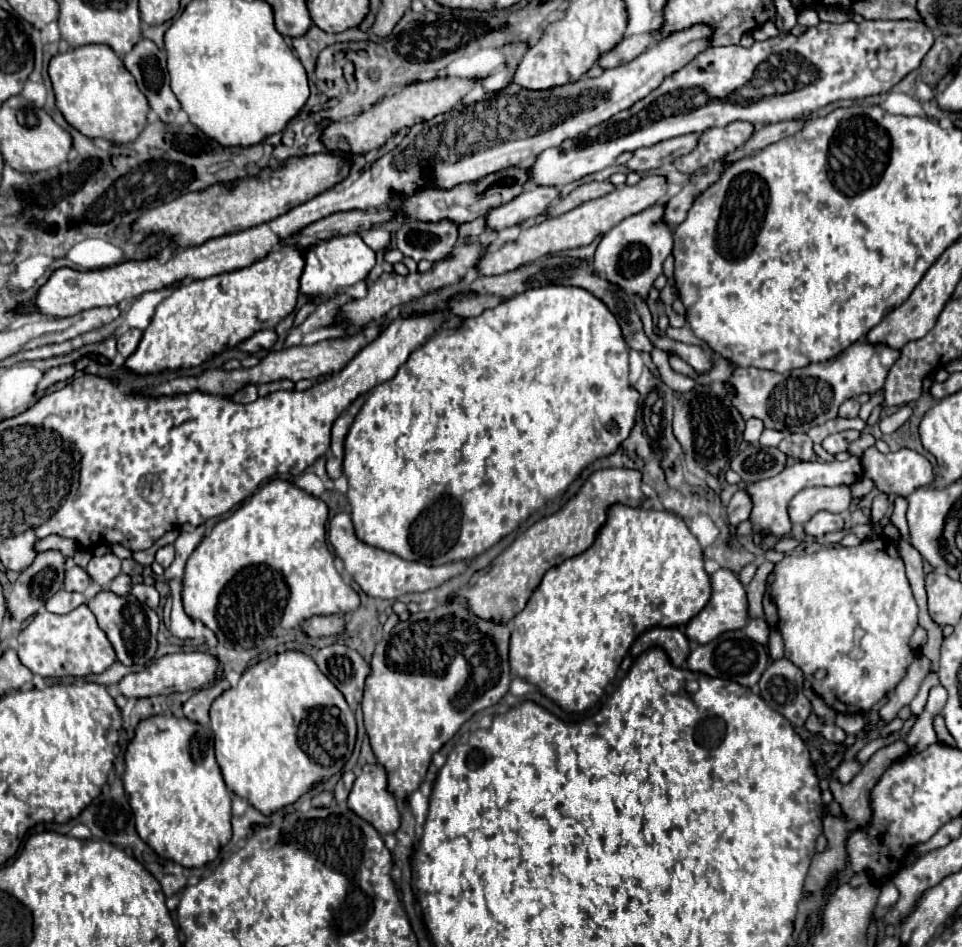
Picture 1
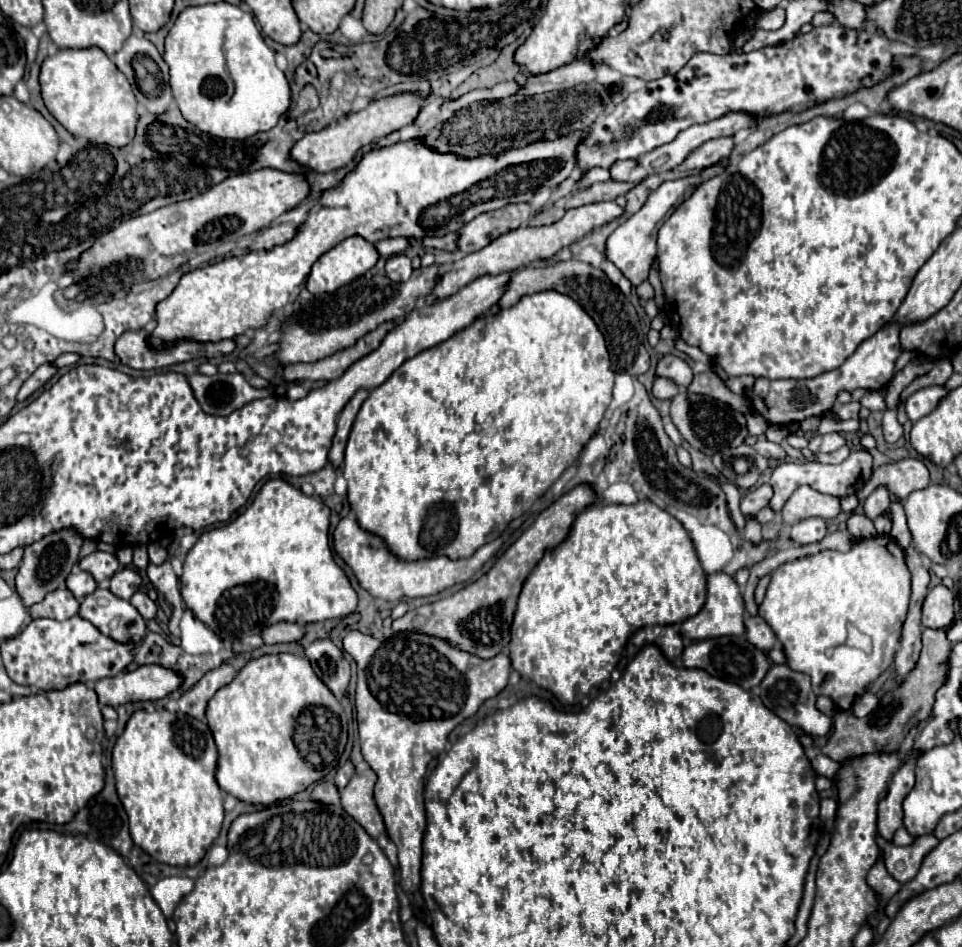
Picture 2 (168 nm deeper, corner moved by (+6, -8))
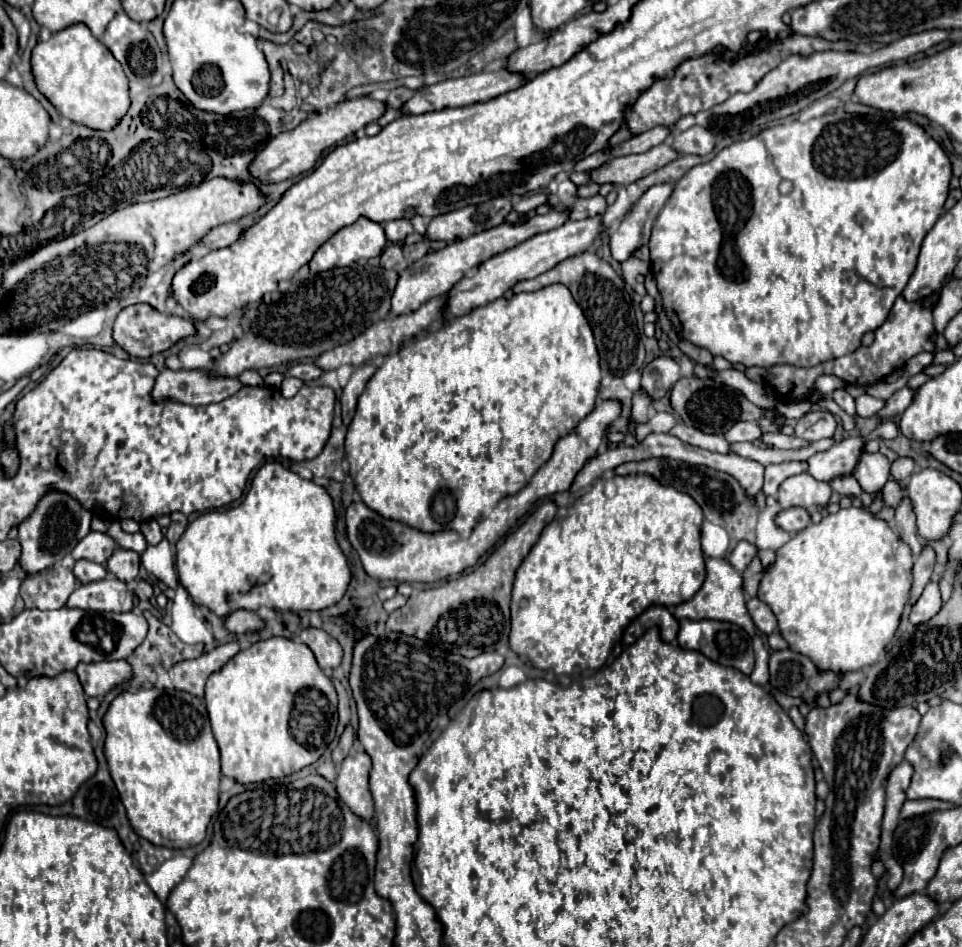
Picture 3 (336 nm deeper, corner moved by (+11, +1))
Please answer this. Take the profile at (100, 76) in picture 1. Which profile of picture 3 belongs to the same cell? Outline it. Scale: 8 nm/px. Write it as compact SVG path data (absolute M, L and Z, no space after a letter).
M72 24L56 34L50 36L46 42L38 42L32 50L32 74L36 80L38 90L54 104L54 108L68 120L84 124L94 130L108 130L114 128L122 116L128 112L130 98L128 98L128 78L120 66L120 62L108 52L108 48L92 36L86 24Z

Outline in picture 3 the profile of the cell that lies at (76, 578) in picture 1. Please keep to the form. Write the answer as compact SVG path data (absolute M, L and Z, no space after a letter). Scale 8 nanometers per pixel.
M78 560L76 566L74 566L74 576L76 576L82 584L88 584L88 582L106 578L106 576L108 576L108 570L106 570L102 564L96 564L96 562L92 562L92 560Z

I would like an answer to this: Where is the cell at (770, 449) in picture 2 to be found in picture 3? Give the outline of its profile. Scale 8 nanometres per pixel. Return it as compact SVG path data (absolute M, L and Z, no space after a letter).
M736 422L728 432L724 432L724 438L728 442L754 442L762 434L758 422Z

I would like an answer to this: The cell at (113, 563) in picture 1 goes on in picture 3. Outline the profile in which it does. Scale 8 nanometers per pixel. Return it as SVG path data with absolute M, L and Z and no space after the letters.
M90 532L90 534L84 536L84 538L78 542L78 546L72 550L72 556L74 556L74 560L86 558L86 560L104 564L104 562L112 556L114 550L116 550L116 546L114 546L112 536L102 534L102 532Z

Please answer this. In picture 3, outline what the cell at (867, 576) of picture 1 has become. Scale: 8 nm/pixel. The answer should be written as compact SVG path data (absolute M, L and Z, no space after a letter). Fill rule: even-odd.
M846 508L846 510L838 510L836 514L828 514L824 516L818 524L810 524L806 526L804 530L796 532L790 542L786 542L778 552L776 552L776 562L764 572L764 578L760 582L760 590L758 590L758 598L764 600L774 616L778 618L778 630L780 634L786 638L786 642L790 644L790 648L794 652L804 652L808 658L812 658L812 662L818 666L818 668L824 668L824 670L832 670L836 674L844 674L844 672L850 672L850 670L860 670L868 664L874 664L880 656L880 652L886 648L886 644L894 638L894 632L898 628L898 622L900 622L900 614L910 598L910 586L912 586L912 550L910 546L894 532L894 528L886 522L886 520L880 520L876 518L872 512L864 510L864 508ZM838 632L846 632L842 638L842 644L838 644Z

